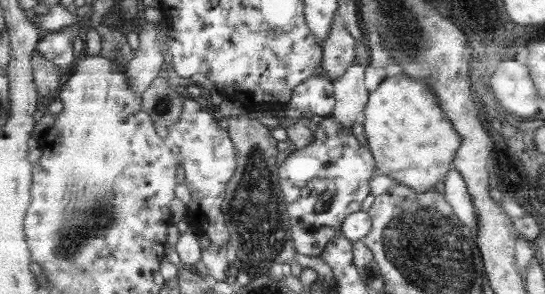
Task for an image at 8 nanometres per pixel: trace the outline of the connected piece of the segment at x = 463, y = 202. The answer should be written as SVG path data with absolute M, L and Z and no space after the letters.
M454 169L448 171L443 177L446 201L454 209L456 217L466 226L470 227L472 235L477 235L477 217L472 207L471 195L462 176Z

